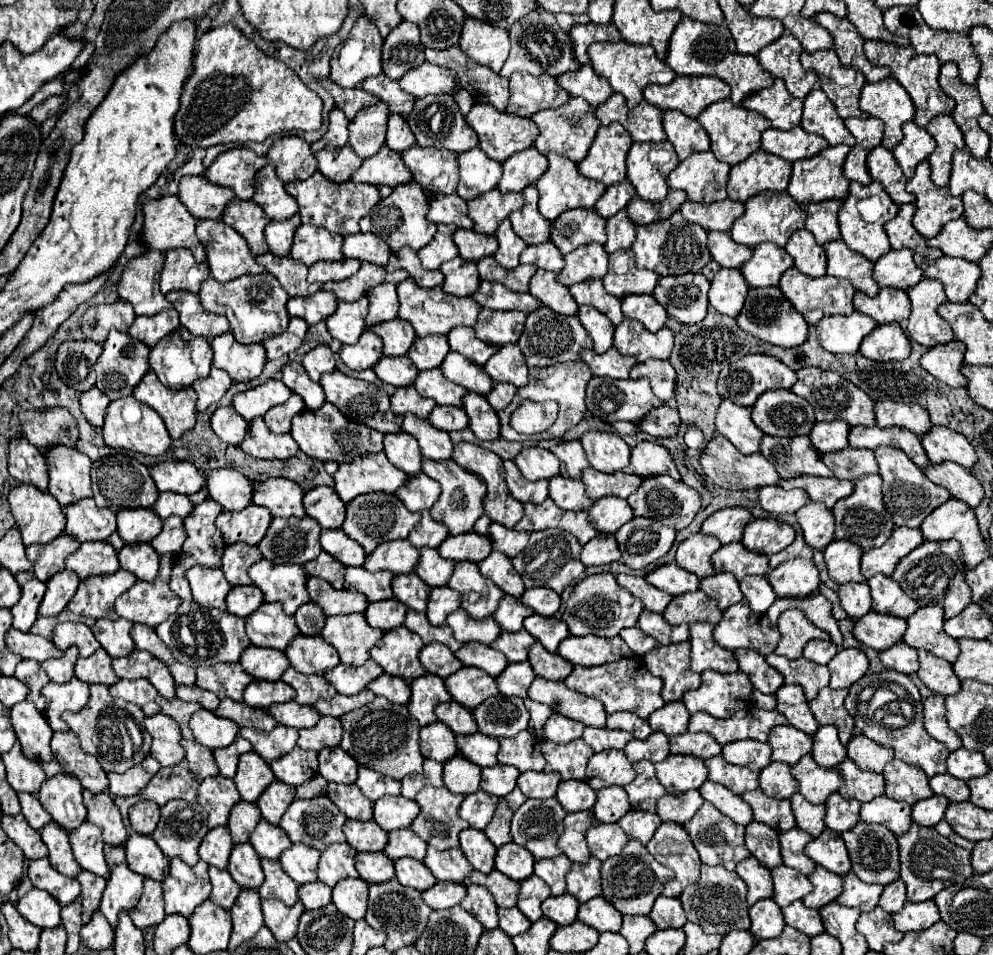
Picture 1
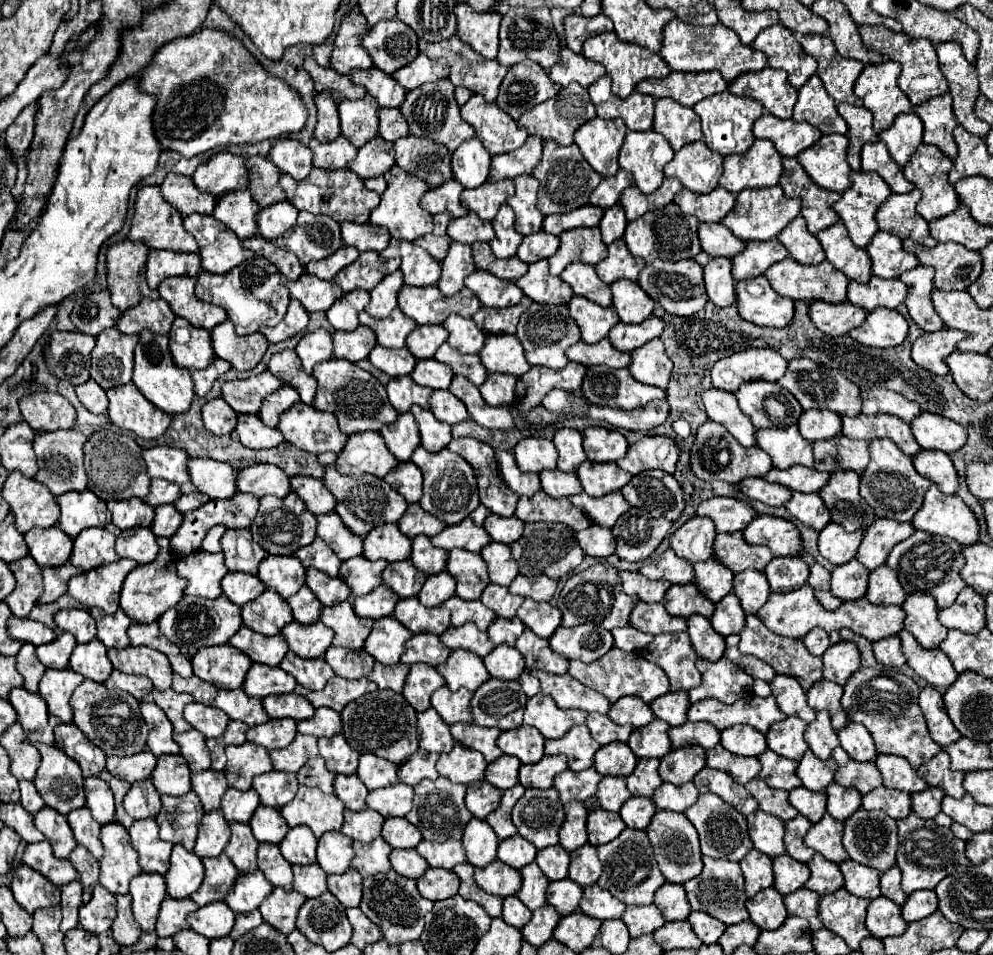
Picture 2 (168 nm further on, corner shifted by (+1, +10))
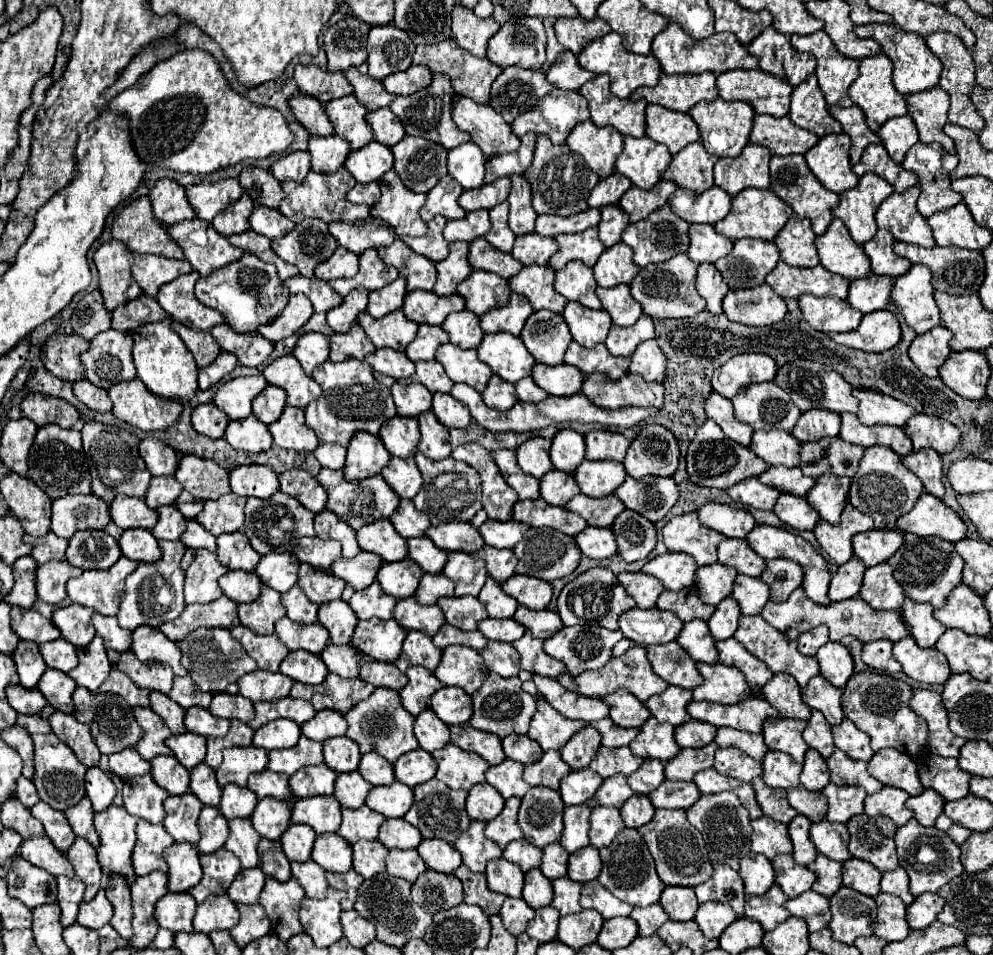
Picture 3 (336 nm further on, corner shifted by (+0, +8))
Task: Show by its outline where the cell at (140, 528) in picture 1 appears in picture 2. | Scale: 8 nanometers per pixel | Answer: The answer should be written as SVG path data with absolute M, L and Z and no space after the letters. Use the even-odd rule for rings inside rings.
M129 498L129 500L111 500L107 502L107 508L111 512L111 520L117 528L137 528L137 526L151 526L153 522L153 508L143 502L141 498Z

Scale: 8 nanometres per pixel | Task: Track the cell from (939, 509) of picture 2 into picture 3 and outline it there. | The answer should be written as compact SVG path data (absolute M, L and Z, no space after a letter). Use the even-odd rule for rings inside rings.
M930 492L920 494L920 500L916 500L912 512L904 514L896 522L896 528L912 532L916 536L940 536L948 542L966 538L964 520Z

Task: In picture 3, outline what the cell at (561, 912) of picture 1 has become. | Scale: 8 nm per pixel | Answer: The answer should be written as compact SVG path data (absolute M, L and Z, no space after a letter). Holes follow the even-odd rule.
M568 876L558 878L552 882L554 884L554 900L552 906L560 912L560 916L576 914L580 912L580 884L568 880Z

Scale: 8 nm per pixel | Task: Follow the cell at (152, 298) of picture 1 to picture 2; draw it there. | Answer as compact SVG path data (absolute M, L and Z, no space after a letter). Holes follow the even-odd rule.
M117 242L107 248L107 286L113 304L127 310L141 302L141 298L159 299L157 290L151 290L145 279L149 248L143 242Z

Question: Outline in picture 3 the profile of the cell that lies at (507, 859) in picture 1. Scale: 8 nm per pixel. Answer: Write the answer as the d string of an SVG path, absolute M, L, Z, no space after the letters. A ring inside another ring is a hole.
M518 840L518 842L510 842L504 848L504 858L510 860L512 864L520 866L522 872L528 872L530 868L538 868L540 866L540 858L542 858L542 850L532 846L526 840Z

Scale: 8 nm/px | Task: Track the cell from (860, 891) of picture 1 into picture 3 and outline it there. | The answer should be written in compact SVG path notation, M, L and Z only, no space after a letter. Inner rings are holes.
M850 858L844 862L844 886L854 888L860 894L876 896L880 894L880 872L872 864L864 864L864 860Z

